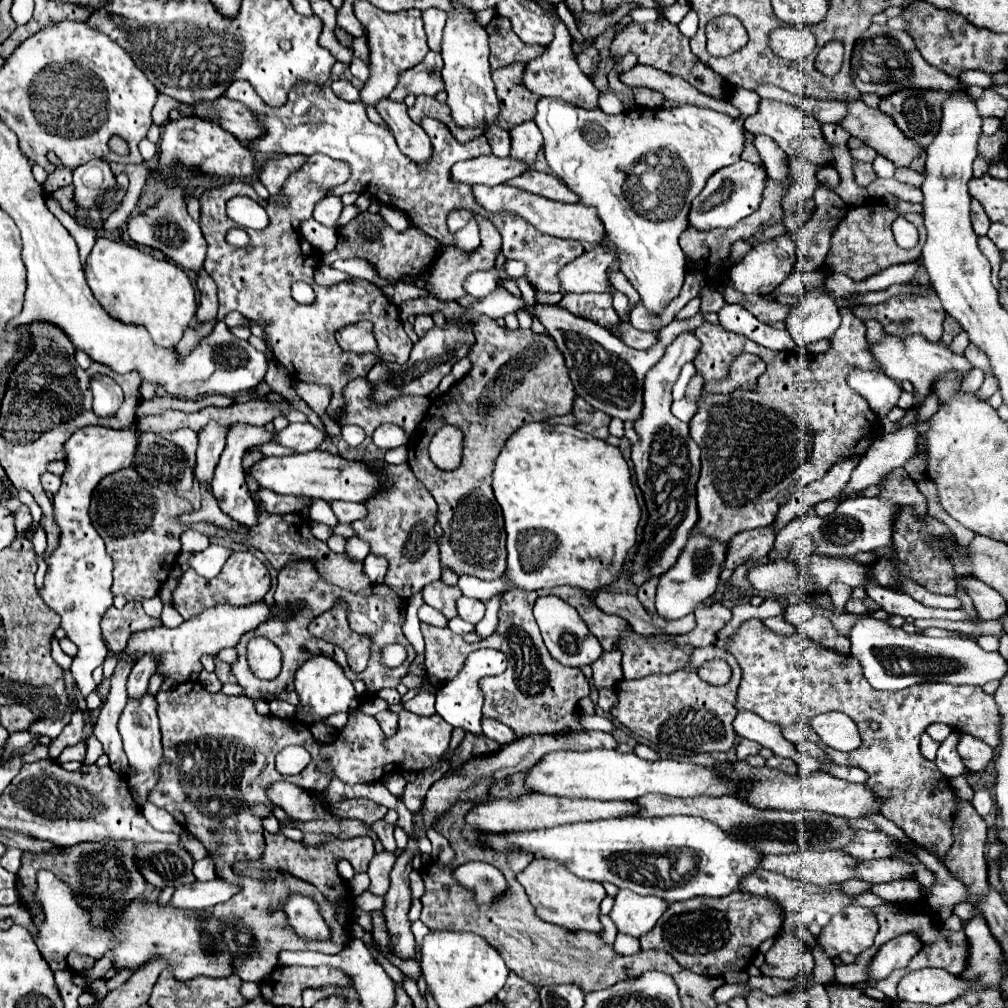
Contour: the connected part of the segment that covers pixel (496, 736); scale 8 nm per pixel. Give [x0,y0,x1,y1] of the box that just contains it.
[482,718,518,746]

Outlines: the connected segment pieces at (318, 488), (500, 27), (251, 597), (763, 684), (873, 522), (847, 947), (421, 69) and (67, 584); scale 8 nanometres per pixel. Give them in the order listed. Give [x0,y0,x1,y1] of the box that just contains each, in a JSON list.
[[246,450,382,502],[486,16,544,70],[172,550,270,620],[730,620,1000,860],[768,498,894,562],[818,906,878,956],[390,52,444,102],[38,426,136,696]]

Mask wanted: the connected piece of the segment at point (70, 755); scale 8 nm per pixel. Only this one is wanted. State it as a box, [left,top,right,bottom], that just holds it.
[58,742,86,764]

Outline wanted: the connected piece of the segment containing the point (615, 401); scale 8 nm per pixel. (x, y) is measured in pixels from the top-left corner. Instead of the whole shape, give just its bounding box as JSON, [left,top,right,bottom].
[528,287,724,422]

